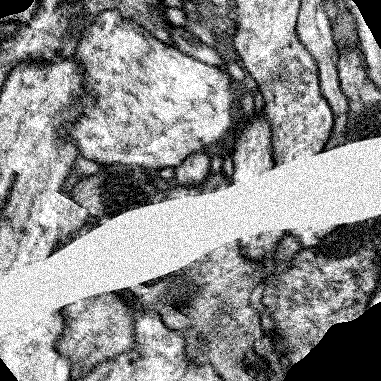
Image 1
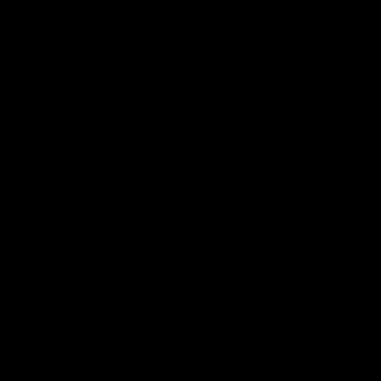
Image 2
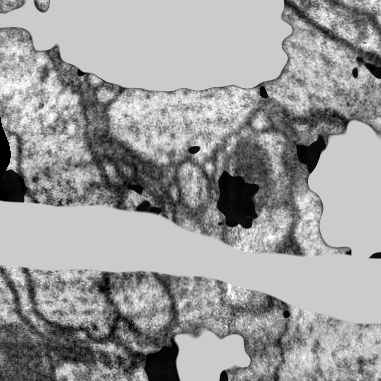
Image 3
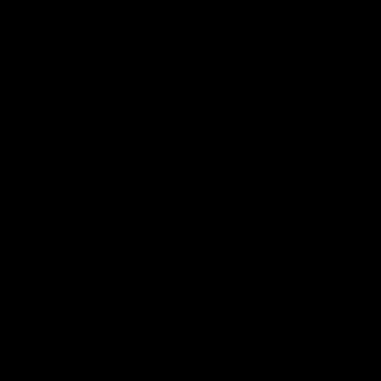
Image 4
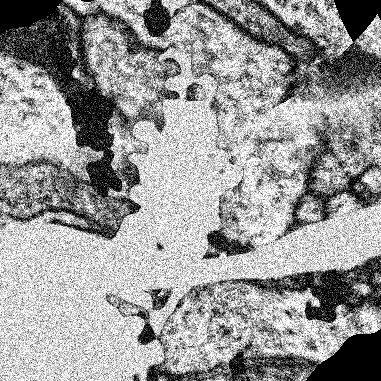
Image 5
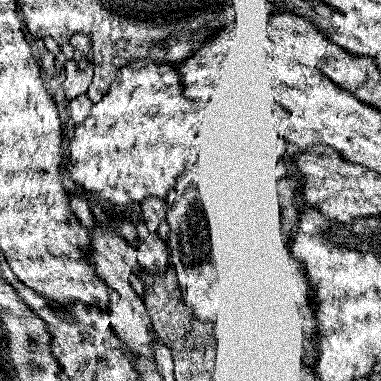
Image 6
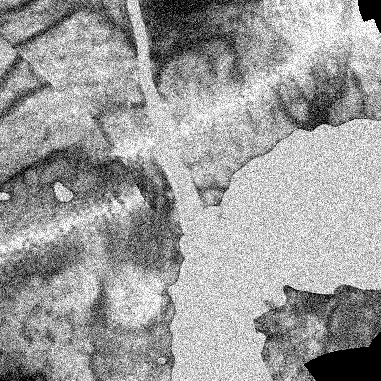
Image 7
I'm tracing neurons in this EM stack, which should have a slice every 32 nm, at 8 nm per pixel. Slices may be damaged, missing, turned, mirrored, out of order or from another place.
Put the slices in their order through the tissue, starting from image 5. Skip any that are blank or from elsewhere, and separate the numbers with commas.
5, 6, 7, 3, 1

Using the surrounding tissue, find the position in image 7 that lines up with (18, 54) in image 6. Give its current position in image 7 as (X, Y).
(362, 70)

